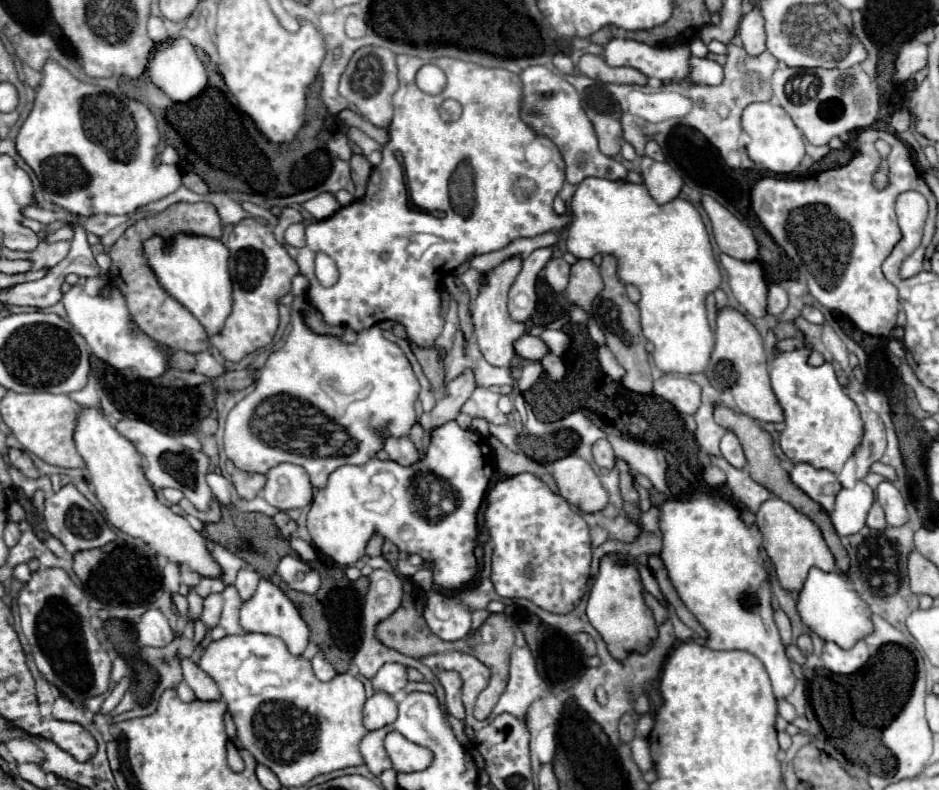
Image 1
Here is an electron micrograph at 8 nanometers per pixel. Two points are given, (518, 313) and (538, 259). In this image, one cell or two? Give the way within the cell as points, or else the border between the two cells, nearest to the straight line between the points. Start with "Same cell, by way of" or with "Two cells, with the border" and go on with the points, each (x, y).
Same cell, by way of (524, 313), (530, 301), (528, 291)

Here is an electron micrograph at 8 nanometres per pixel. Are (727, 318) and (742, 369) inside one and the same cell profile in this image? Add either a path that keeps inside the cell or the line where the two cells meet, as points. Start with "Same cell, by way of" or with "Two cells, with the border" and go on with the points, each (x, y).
Same cell, by way of (738, 344)

